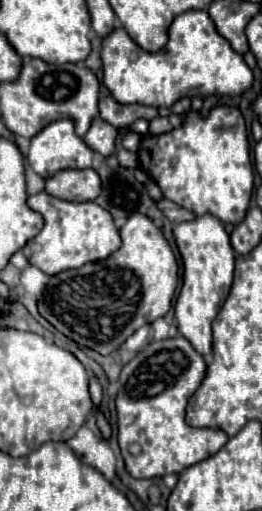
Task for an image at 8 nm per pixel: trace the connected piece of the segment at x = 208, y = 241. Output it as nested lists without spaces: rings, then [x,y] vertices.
[[[211,214],[177,224],[173,228],[173,236],[183,258],[183,286],[175,300],[177,328],[193,344],[193,348],[207,358],[211,354],[211,322],[219,314],[231,290],[235,252],[229,244],[229,234],[225,232],[223,224]]]

